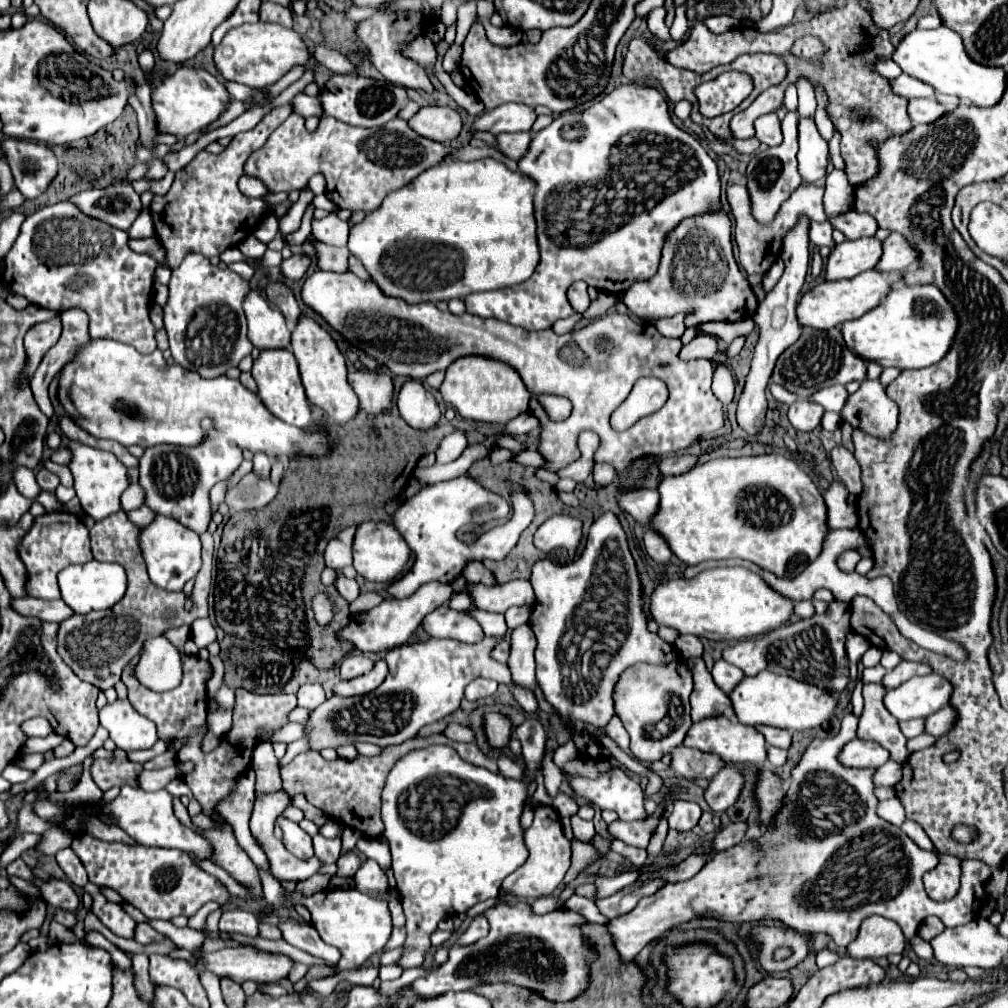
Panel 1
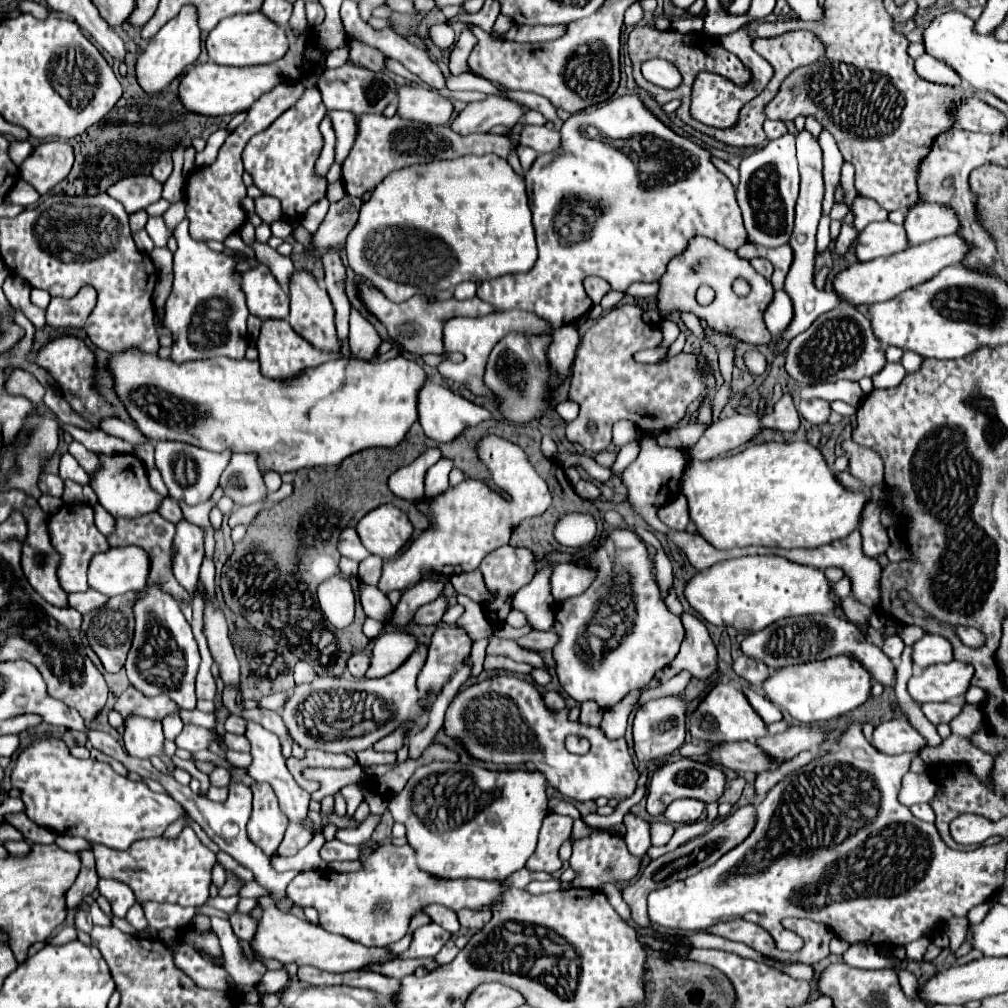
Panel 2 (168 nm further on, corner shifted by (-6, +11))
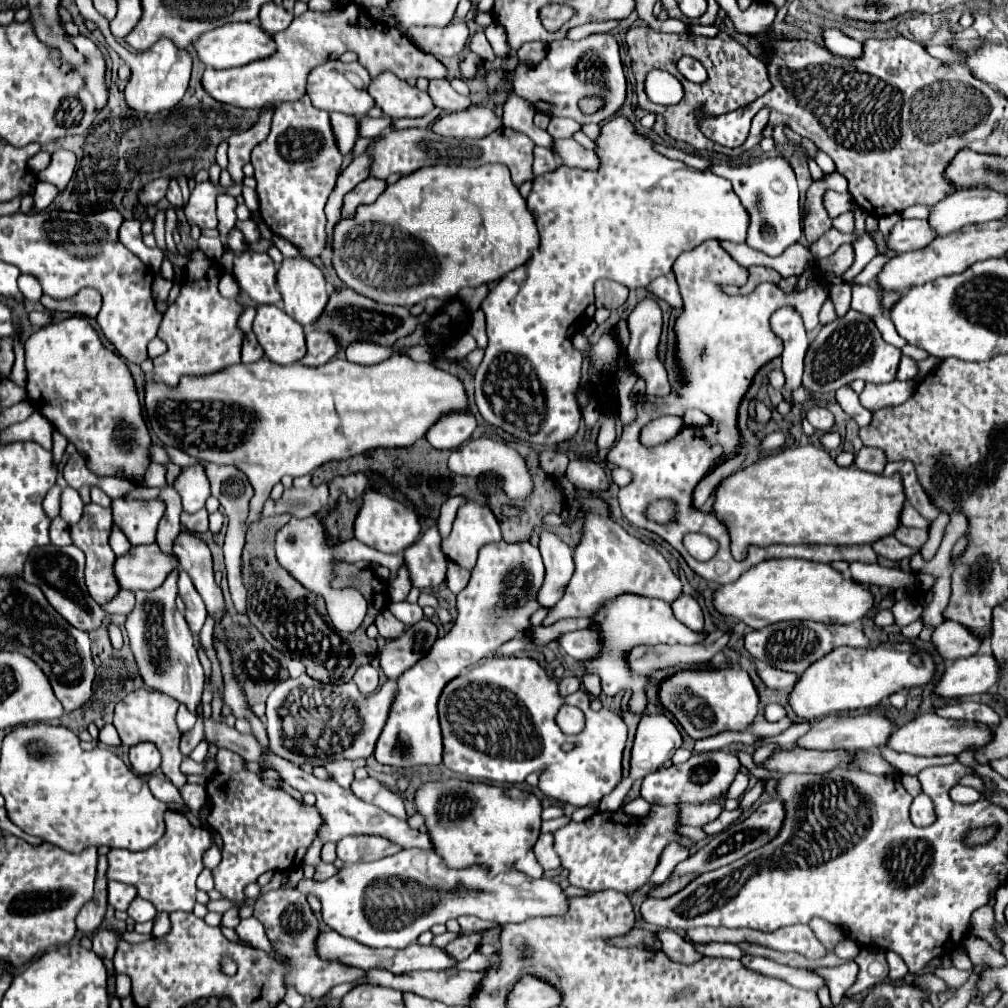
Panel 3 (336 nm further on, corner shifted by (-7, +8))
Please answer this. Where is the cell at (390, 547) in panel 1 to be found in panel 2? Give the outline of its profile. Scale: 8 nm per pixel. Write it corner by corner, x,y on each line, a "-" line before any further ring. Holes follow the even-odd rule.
382,505
366,513
366,517
362,517
356,525
356,531
362,539
362,545
372,555
388,561
394,559
410,541
414,527
408,521
406,513
402,513
394,505

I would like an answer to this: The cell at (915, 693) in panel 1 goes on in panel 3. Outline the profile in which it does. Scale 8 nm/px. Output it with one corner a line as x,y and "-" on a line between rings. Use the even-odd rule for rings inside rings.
991,652
945,661
952,664
947,666
943,678
935,686
935,692
945,698
983,694
993,690
1001,680
1001,666

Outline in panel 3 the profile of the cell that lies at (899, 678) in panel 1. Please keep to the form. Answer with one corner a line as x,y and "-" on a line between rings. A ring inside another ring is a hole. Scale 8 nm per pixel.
945,620
943,624
939,624
933,632
931,642
935,644
937,652
949,662
973,656
985,644
985,640
979,640
979,636
975,636
967,626
955,624
953,620

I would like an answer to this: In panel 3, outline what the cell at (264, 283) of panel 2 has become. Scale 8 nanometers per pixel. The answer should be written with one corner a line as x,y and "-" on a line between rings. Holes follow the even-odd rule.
235,252
233,276
241,290
249,294
249,298
257,304
277,304
281,294
275,286
275,266
267,252

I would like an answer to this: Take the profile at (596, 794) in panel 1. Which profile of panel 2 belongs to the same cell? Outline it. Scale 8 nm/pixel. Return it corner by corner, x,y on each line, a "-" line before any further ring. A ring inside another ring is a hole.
498,675
458,693
446,711
444,725
448,735
460,739
468,753
480,761
506,767
532,761
546,775
548,783
570,799
590,801
606,797
624,801
632,797
640,773
628,753
626,741
608,741
600,729
570,723
566,715
568,709
560,713
548,711
542,695
530,681
520,681
514,675
-
568,735
586,737
590,751
586,755
568,753
564,745

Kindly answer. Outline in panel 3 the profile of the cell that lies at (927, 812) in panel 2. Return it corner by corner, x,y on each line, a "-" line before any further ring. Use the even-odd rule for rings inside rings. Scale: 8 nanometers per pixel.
919,794
913,804
911,804
911,820
915,826
929,826
935,822
935,812
933,812
933,802
927,794

